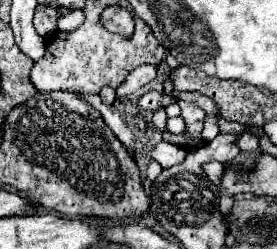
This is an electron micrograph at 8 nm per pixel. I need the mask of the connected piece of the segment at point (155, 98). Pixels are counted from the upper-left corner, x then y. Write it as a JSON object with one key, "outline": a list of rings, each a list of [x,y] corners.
{"outline":[[[146,92],[140,98],[140,108],[148,108],[148,110],[156,110],[158,106],[168,106],[172,100],[168,96],[164,96],[162,92]]]}

